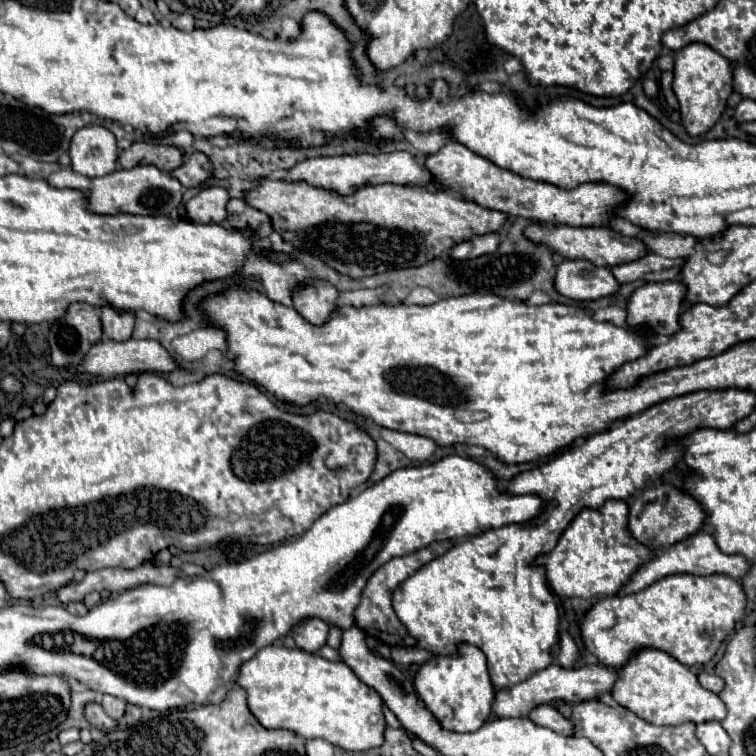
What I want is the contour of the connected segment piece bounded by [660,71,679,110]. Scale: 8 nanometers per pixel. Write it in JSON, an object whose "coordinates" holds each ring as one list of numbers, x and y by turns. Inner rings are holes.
{"coordinates":[[666,71,662,73,662,76,660,78,661,92,668,105,674,110,678,110,679,103,676,99,676,96,674,95,674,92,672,91,673,77,673,72,671,71]]}

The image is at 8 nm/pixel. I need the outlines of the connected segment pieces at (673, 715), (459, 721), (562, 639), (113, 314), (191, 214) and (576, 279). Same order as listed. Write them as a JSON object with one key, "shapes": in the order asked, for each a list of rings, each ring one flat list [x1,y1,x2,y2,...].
{"shapes":[[[642,647,638,649,626,665,616,669,616,683,610,695,618,705,626,707,640,719,654,725,682,725,682,723,704,723,722,721,726,717,724,703,716,693,708,693,686,665,676,661,672,655,660,649]],[[468,643,458,645,458,655,438,655,422,663,414,677,414,689,446,731,478,731,492,713,494,687,488,677,484,653]],[[560,631,560,637,558,637,558,651,556,651,556,661,558,665,562,667,572,667,574,661,578,657,578,647,574,643,574,639,570,637,570,633,566,631]],[[110,305,102,307,102,331,108,339,126,341,132,337,134,331,134,315,128,311,116,311]],[[224,187,202,189,186,203,188,219,194,223,222,223,226,219,226,203,230,195]],[[562,259,556,265,554,289,568,299,594,301,614,295,618,287,620,285,608,267,596,267,590,261,574,259]]]}

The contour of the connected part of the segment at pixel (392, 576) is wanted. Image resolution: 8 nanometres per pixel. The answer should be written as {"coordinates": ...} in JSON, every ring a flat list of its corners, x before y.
{"coordinates":[[436,541,436,543,432,543,432,545,426,547,426,549,420,549,420,551,416,551,416,553,404,555,404,557,394,557,394,559,390,559,386,565,382,565,382,567,368,579,368,585,366,585,364,591,362,591,362,601,360,601,358,609,354,611,356,625,358,625,364,633,368,633,368,635,372,635,372,637,384,641,384,643,390,645,390,647,394,647,394,645,408,645,408,647,416,645,416,641,408,635,408,631,404,629,404,625,400,623,400,619,396,617,396,613,394,613,394,609,392,609,392,591,400,585,400,581,404,581,406,577,410,577,416,569,420,569,420,567,426,565,428,561,440,557,450,545,452,545,452,541]]}

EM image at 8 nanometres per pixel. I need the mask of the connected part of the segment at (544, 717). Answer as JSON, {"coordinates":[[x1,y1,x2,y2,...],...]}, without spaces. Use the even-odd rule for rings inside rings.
{"coordinates":[[538,705,532,713,530,713,530,721,540,725,540,727,548,727,556,733,562,735,572,735,572,723,552,705]]}

